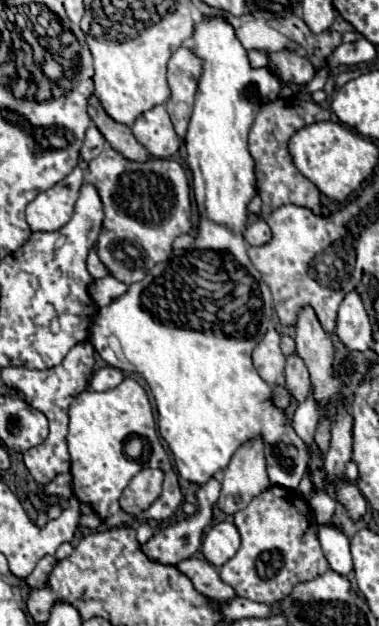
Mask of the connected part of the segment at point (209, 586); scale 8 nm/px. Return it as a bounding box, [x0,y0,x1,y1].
[176,557,236,605]

